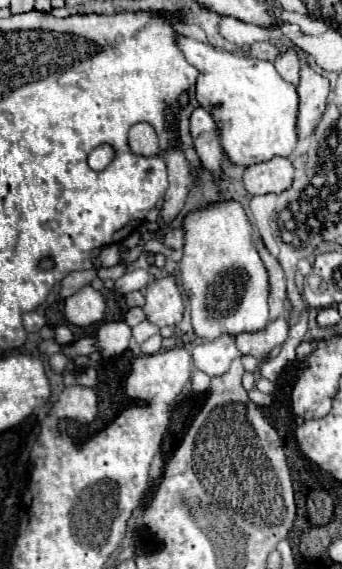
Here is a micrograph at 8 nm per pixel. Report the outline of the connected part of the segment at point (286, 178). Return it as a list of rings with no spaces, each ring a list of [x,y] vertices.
[[[273,158],[261,164],[253,164],[245,170],[243,182],[251,196],[257,194],[281,194],[293,184],[293,164],[287,158]]]

